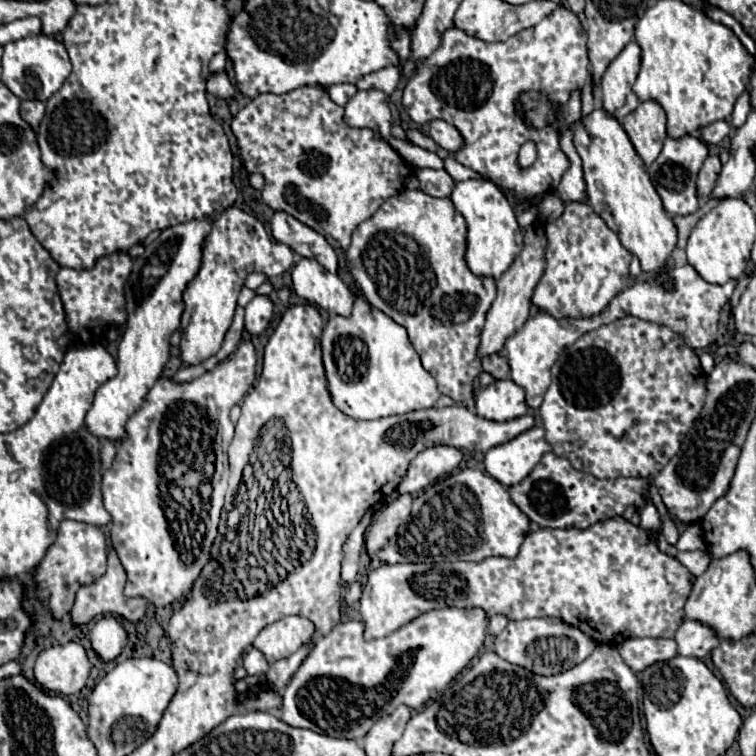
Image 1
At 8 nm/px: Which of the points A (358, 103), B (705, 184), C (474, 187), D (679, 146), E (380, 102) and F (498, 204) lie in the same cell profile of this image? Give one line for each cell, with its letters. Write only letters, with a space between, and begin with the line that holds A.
A E
B
C F
D

